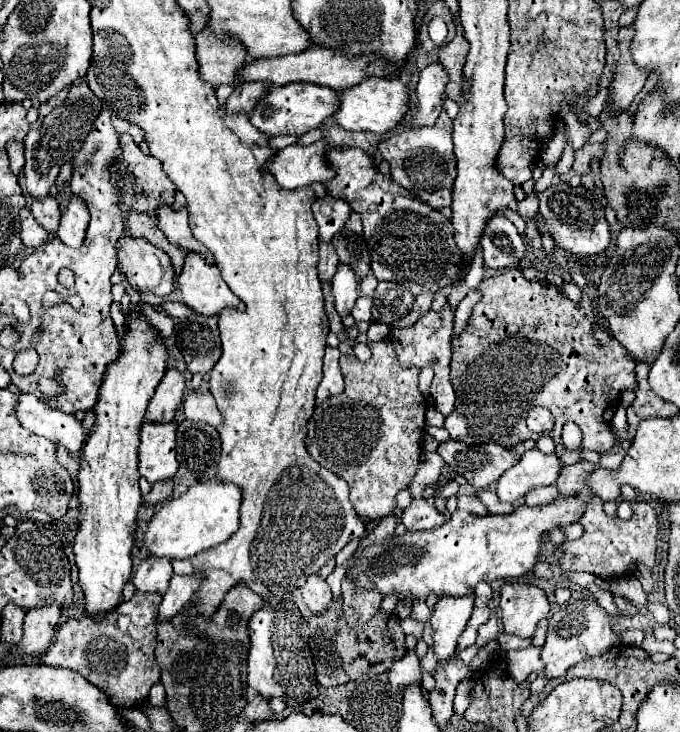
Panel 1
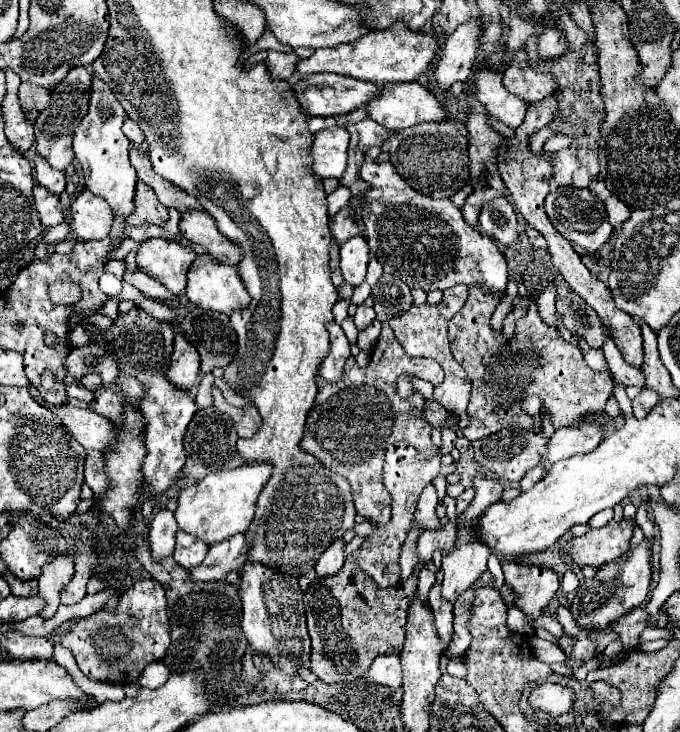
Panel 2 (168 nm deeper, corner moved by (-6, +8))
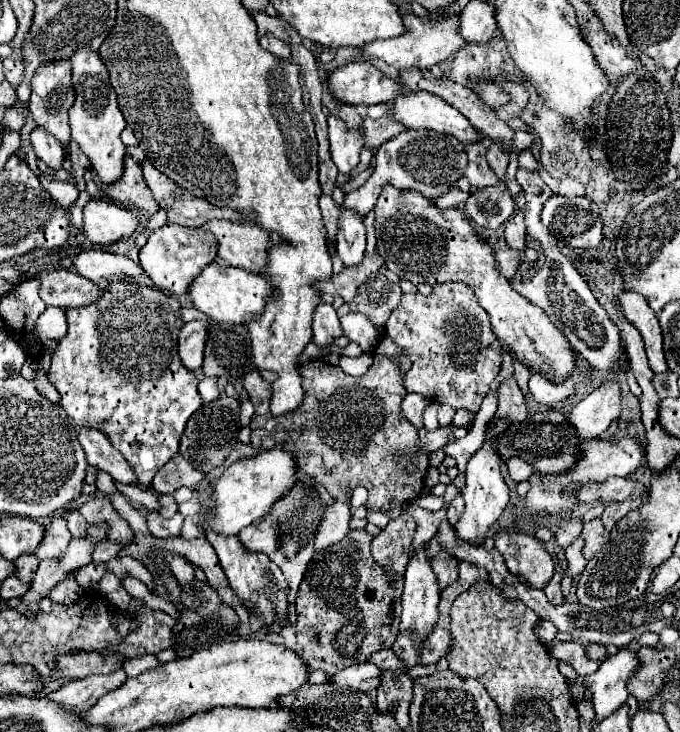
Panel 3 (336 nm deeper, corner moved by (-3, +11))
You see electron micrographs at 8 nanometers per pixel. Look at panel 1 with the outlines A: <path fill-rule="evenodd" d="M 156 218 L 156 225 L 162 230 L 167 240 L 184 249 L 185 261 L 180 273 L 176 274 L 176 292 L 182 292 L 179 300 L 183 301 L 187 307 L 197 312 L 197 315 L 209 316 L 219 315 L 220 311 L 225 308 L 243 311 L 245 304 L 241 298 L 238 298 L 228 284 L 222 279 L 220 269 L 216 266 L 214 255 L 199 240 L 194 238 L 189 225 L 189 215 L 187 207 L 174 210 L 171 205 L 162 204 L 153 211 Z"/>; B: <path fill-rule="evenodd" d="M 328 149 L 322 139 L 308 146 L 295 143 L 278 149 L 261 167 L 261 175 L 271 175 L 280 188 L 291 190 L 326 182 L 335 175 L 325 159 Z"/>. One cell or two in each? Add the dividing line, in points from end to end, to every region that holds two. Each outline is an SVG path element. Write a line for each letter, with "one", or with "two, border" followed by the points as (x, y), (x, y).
A: two, border (186, 252), (194, 251), (207, 261), (214, 263)
B: one

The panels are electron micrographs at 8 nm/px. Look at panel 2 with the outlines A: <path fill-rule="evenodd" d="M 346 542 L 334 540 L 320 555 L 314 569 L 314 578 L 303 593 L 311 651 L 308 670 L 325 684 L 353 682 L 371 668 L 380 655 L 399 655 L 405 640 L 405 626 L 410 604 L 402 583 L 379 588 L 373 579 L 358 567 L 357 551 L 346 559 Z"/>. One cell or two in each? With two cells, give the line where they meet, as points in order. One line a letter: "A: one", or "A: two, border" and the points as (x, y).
A: two, border (344, 558), (341, 568), (335, 574), (314, 576)

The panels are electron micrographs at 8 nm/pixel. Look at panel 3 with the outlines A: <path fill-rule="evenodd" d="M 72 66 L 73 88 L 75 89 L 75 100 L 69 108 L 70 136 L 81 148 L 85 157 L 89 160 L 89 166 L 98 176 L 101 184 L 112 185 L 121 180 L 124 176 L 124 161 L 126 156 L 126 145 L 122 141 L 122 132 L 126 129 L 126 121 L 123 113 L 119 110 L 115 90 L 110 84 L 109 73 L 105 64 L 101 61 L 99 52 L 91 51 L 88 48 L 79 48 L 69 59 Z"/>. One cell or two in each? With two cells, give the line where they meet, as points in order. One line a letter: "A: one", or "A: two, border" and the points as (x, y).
A: one

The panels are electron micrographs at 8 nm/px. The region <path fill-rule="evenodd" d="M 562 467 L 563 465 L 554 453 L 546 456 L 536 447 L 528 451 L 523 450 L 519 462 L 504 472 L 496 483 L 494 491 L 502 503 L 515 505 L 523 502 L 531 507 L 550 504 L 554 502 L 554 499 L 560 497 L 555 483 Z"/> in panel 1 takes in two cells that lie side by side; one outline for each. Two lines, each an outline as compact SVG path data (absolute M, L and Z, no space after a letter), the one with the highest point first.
M536 447L523 450L519 462L504 472L494 491L502 503L518 504L530 490L555 485L562 467L554 453L546 456Z
M555 485L544 486L534 488L534 490L527 492L526 496L523 496L522 502L531 507L544 506L545 504L554 502L554 499L557 499L558 497L560 497L560 494Z

